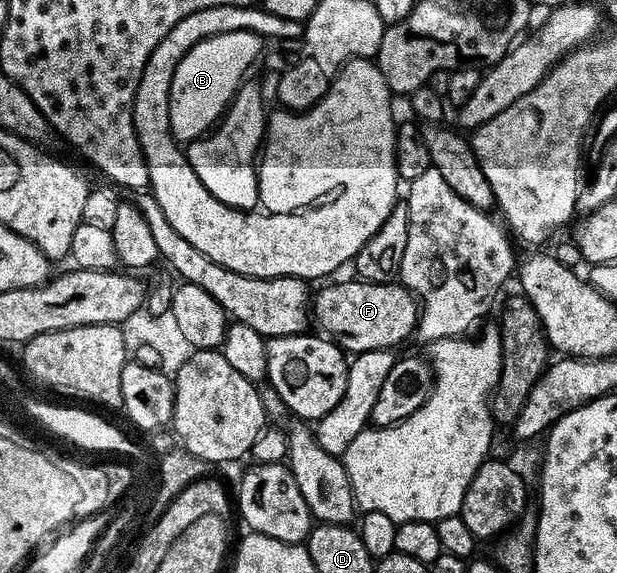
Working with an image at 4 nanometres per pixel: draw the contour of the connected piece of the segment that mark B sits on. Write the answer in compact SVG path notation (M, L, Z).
M237 29L206 37L181 57L169 89L169 125L176 141L189 143L201 138L219 120L243 82L244 73L263 54L264 44L259 32Z

